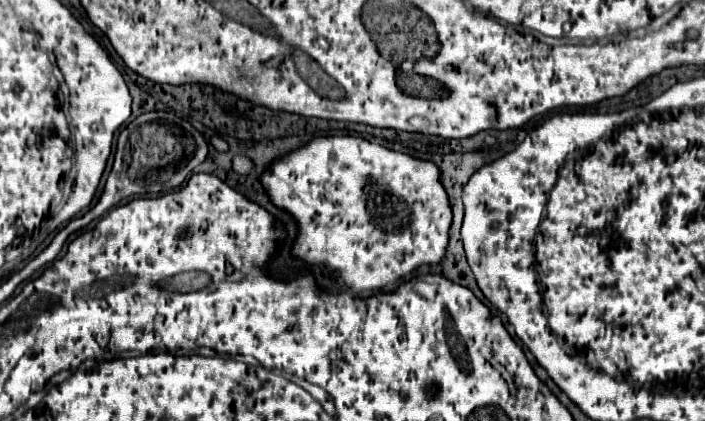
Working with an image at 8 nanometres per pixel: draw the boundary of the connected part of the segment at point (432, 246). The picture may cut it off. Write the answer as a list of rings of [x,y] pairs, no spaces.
[[[318,137],[318,139],[312,139],[306,147],[298,149],[298,151],[292,151],[284,159],[276,161],[262,175],[260,181],[266,187],[266,193],[270,195],[272,203],[276,203],[278,207],[290,211],[296,217],[298,225],[300,225],[300,235],[298,235],[298,239],[294,243],[294,249],[292,249],[294,257],[300,257],[306,263],[320,263],[320,265],[324,265],[328,269],[328,273],[332,277],[336,277],[340,283],[344,283],[346,289],[352,295],[360,295],[360,293],[368,293],[372,289],[390,287],[400,277],[412,275],[420,265],[440,263],[444,259],[446,245],[448,245],[448,229],[452,225],[452,209],[450,209],[448,195],[446,195],[446,191],[444,191],[438,175],[440,175],[438,167],[434,163],[430,163],[430,161],[412,159],[410,155],[390,151],[386,147],[380,147],[378,143],[372,143],[372,141],[366,141],[366,139],[360,139],[360,137]]]

